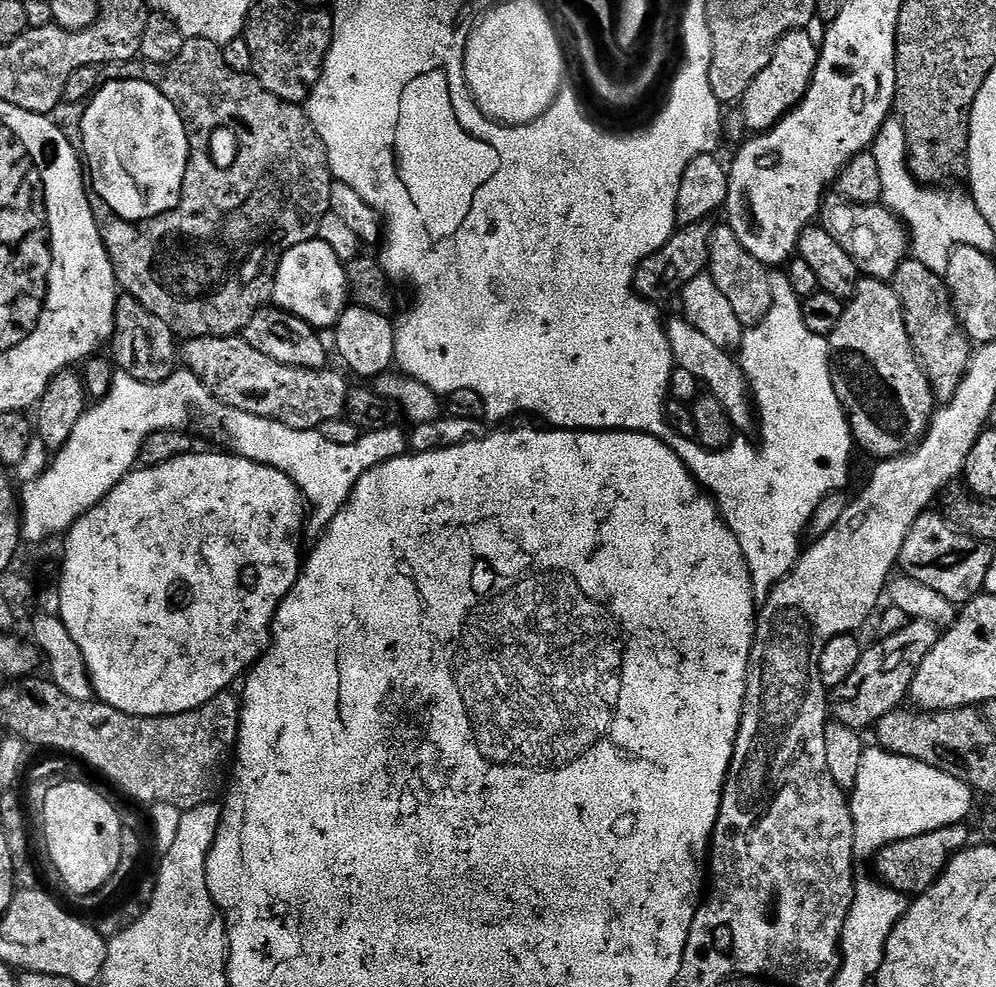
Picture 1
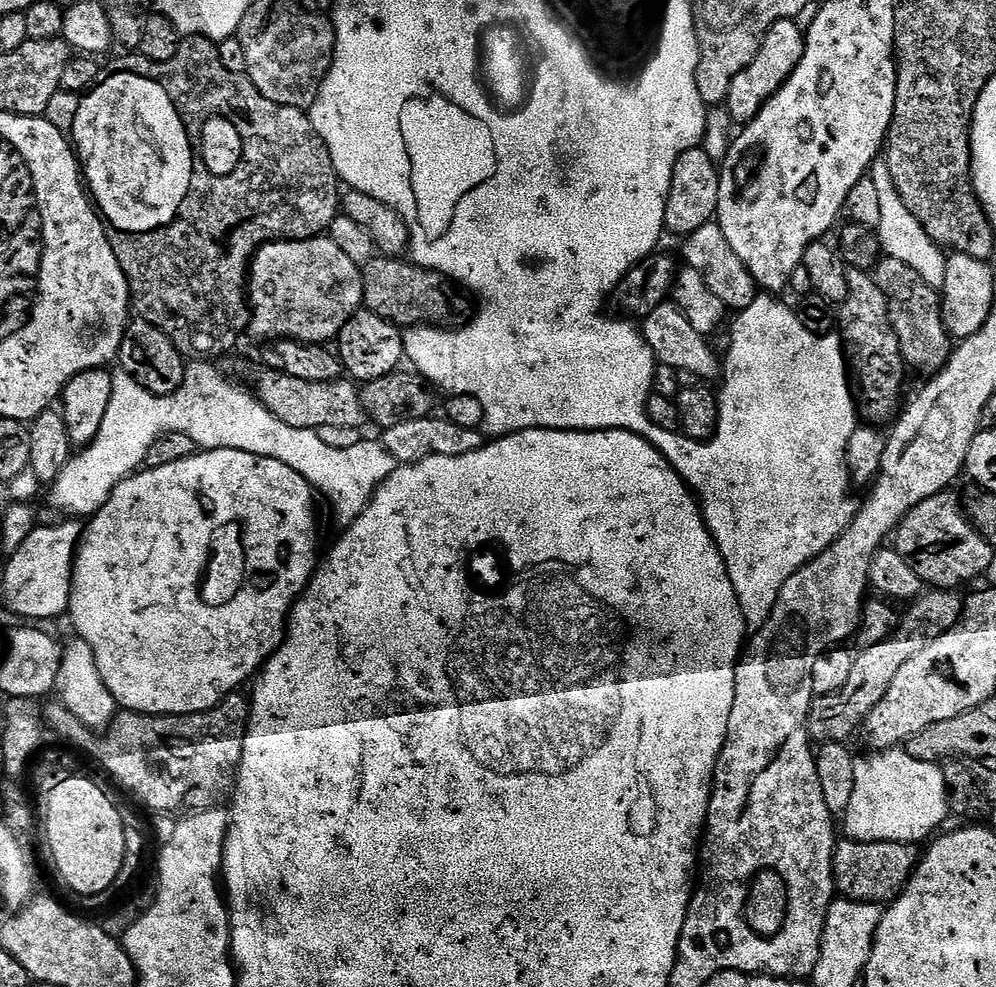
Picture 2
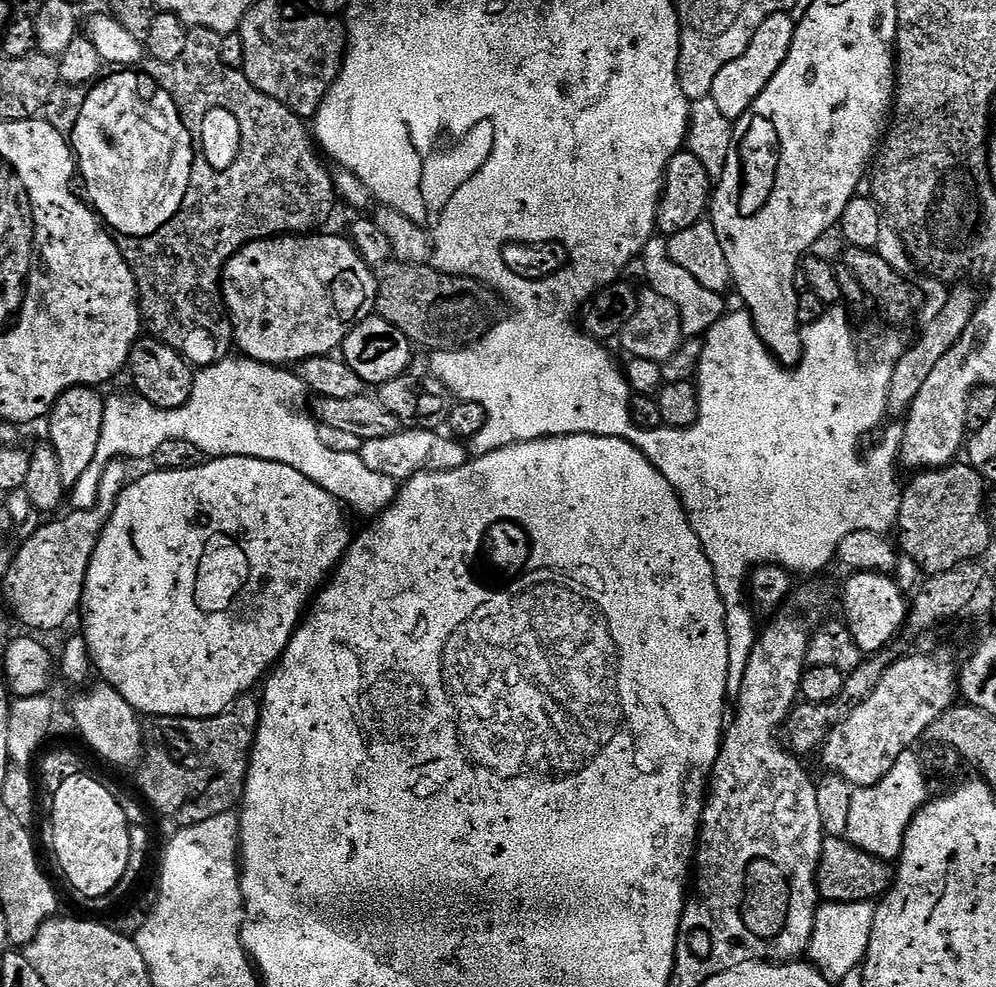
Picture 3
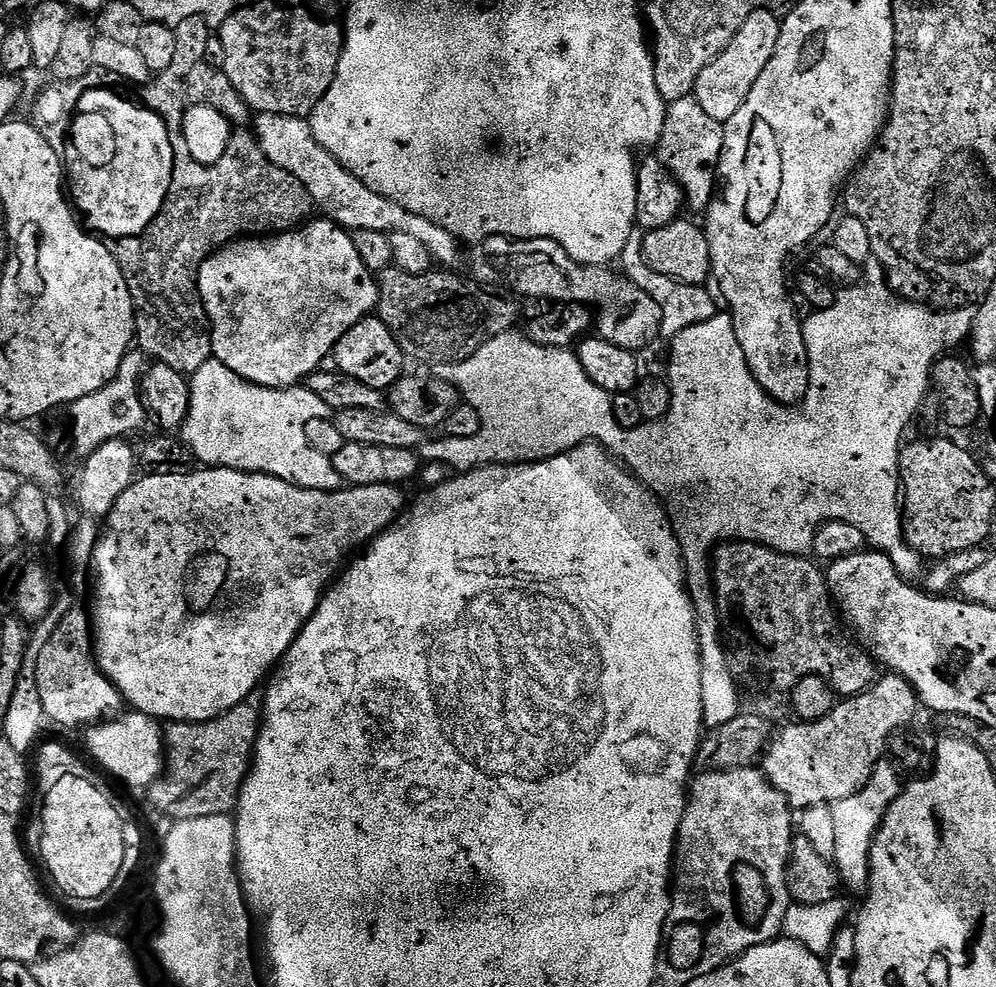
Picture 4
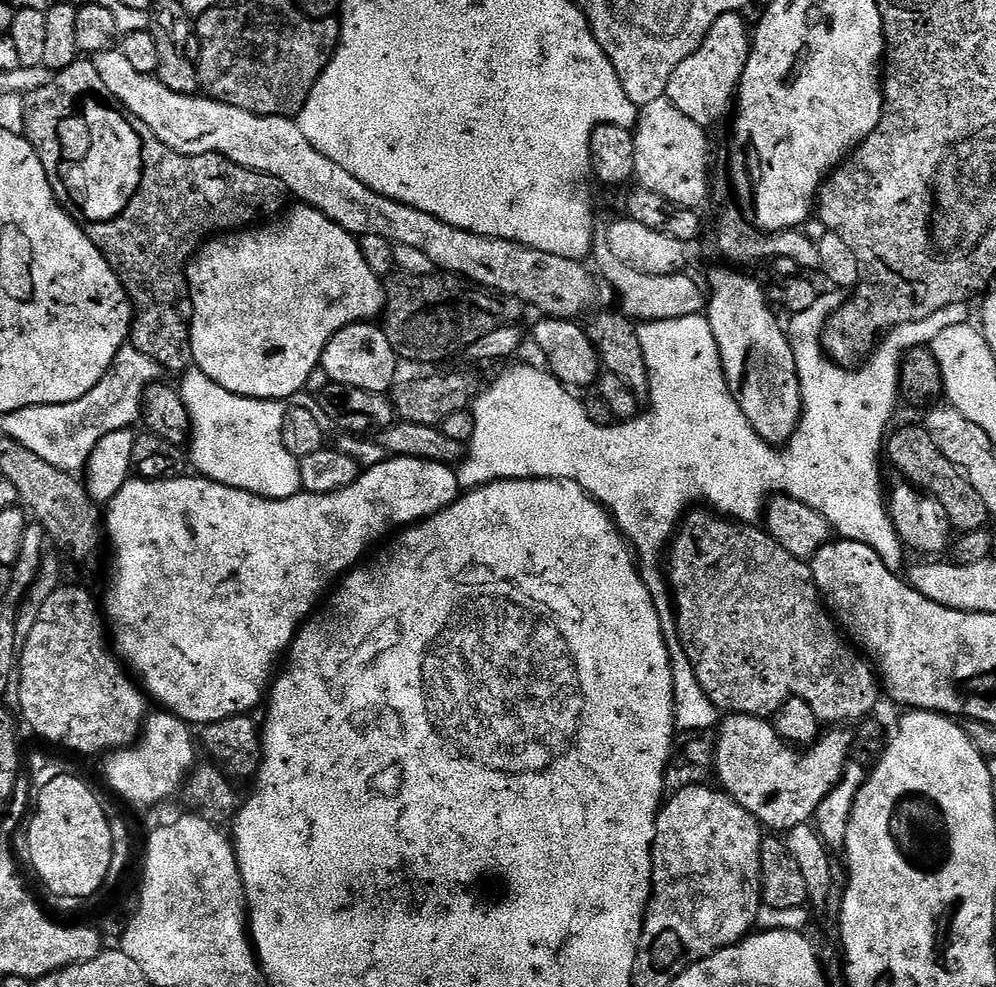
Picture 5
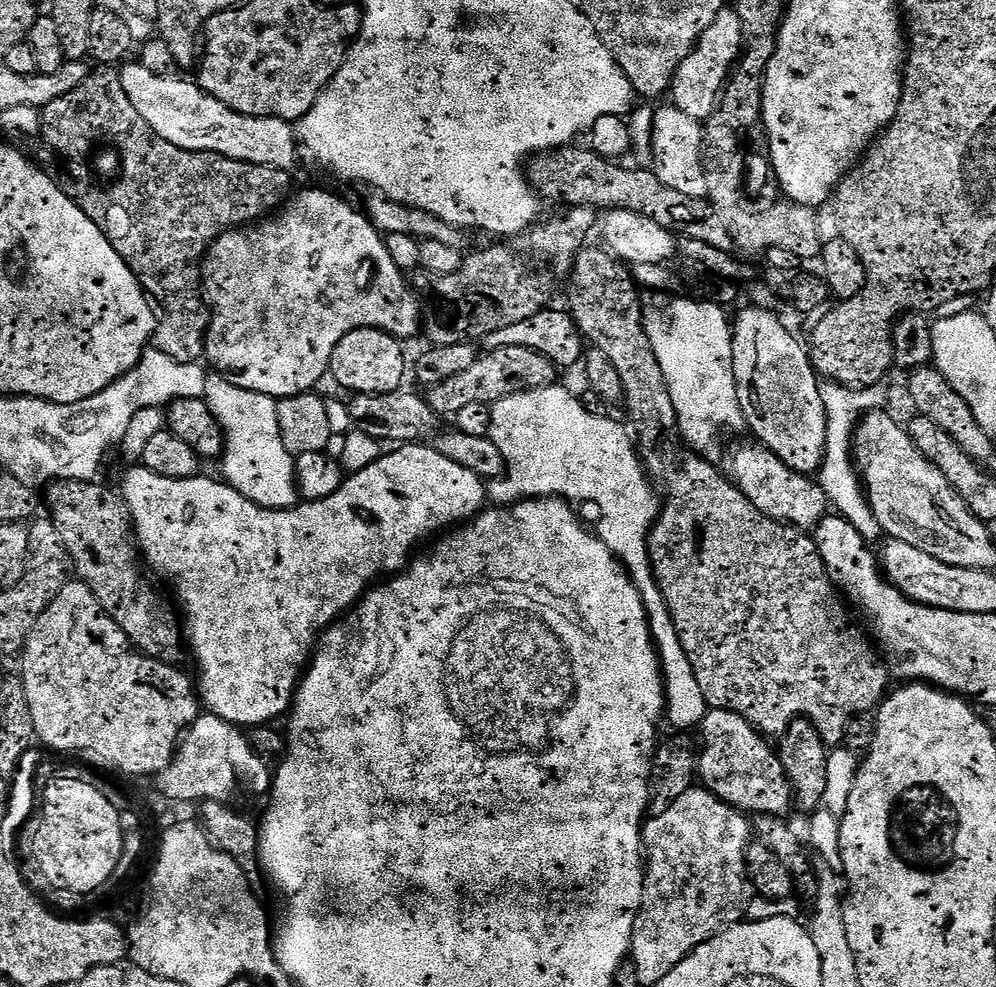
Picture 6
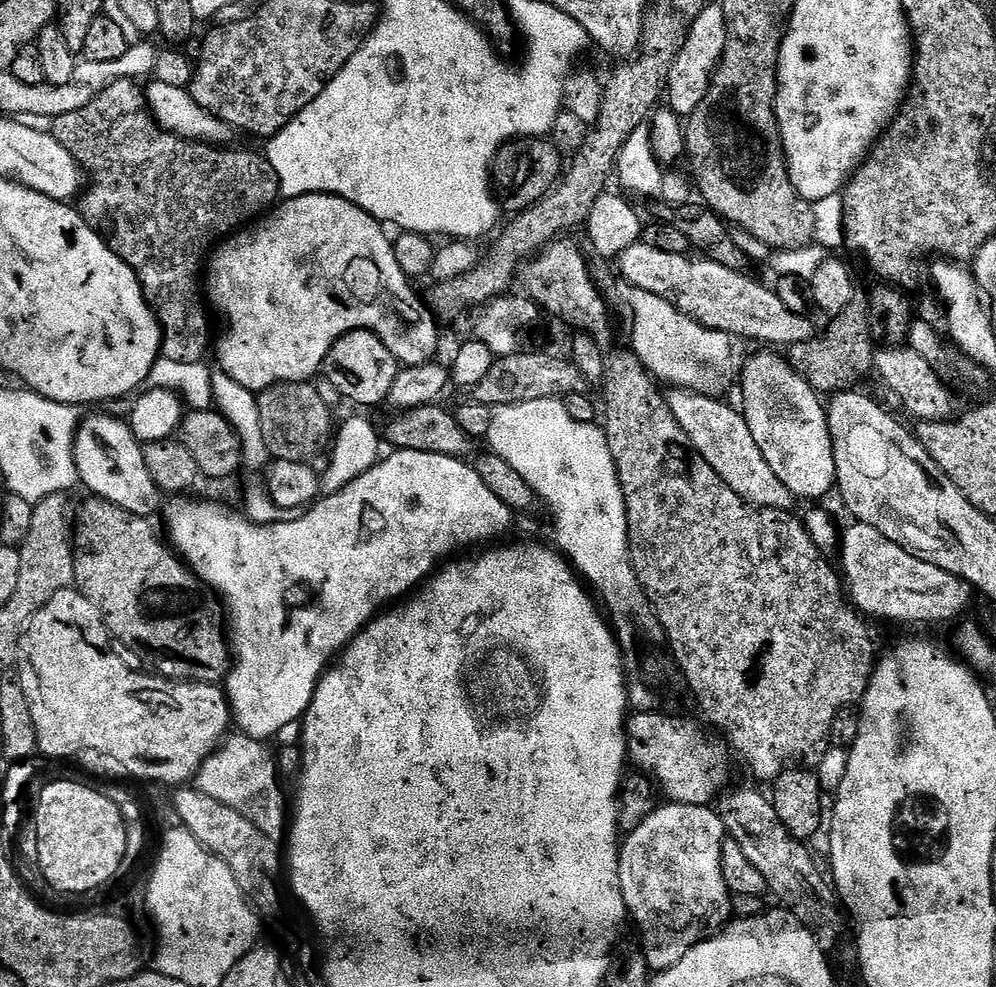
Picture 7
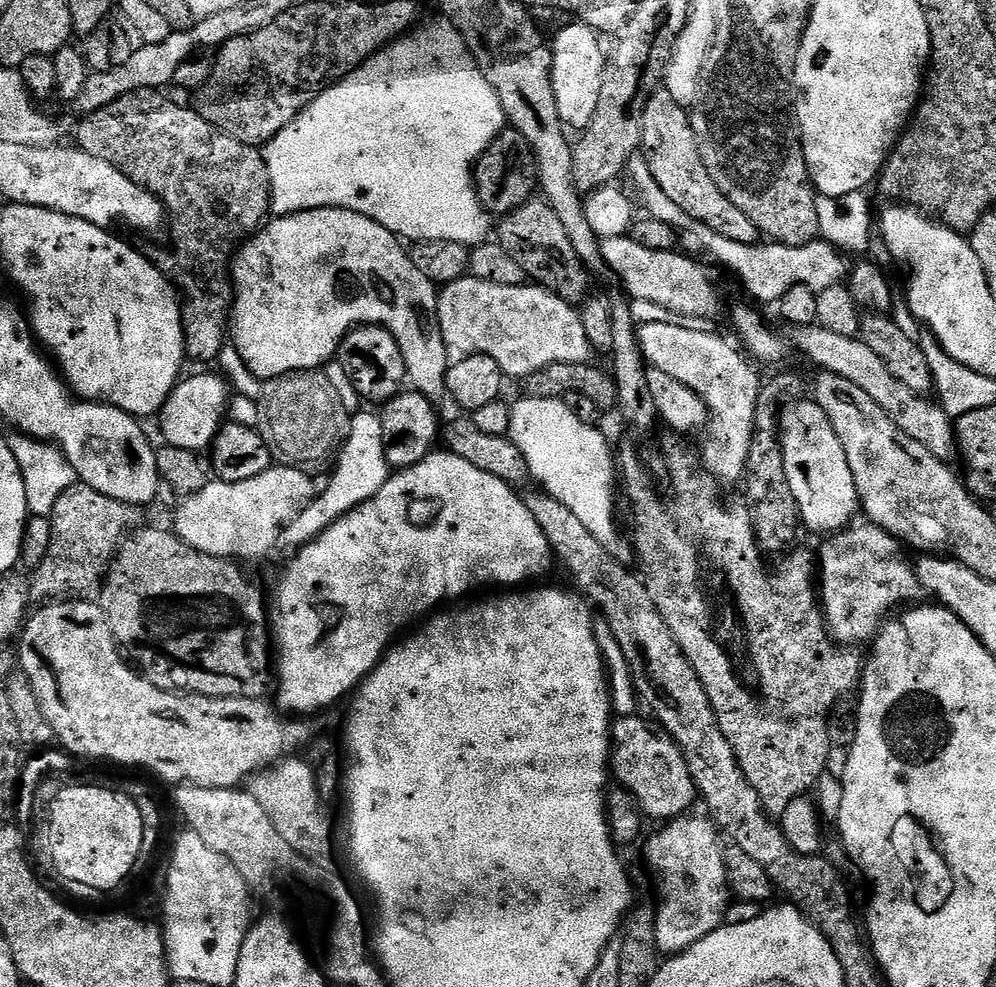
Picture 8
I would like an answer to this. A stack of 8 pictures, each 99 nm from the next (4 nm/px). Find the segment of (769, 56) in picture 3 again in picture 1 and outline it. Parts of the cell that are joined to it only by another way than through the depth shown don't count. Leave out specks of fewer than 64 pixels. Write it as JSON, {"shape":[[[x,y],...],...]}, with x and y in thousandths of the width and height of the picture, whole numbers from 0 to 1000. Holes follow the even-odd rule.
{"shape":[[[809,30],[791,32],[780,43],[769,71],[765,71],[765,75],[761,75],[757,83],[753,83],[745,102],[747,126],[752,130],[752,135],[771,133],[802,105],[817,79],[822,58],[822,48],[813,43],[813,34]]]}

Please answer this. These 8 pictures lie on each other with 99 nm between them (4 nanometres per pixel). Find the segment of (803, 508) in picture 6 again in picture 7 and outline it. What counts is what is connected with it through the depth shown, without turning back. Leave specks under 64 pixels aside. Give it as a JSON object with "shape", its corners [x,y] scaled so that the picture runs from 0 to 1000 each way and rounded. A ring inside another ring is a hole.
{"shape":[[[674,392],[668,400],[674,419],[693,444],[695,454],[716,473],[733,496],[752,514],[768,518],[794,518],[799,504],[781,484],[768,461],[761,455],[746,418],[725,408],[720,402],[705,400],[687,393]]]}

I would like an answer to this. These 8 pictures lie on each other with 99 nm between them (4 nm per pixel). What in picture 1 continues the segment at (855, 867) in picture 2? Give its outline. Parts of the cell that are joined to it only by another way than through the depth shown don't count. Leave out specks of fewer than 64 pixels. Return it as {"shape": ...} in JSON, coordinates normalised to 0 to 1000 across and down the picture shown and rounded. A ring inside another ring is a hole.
{"shape":[[[967,834],[946,837],[942,841],[934,841],[930,845],[922,845],[918,849],[903,851],[891,855],[878,868],[880,874],[879,891],[891,900],[909,906],[923,906],[929,904],[942,889],[948,884],[948,879],[963,863],[967,863],[973,854],[968,844]]]}

